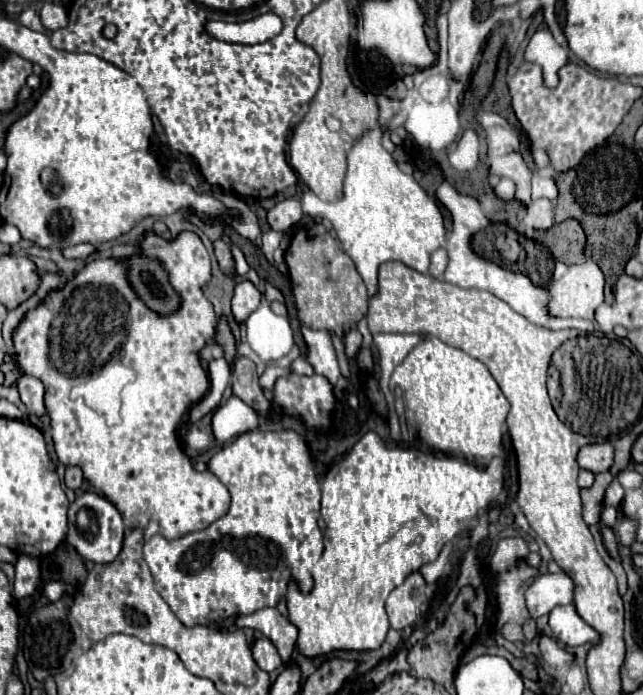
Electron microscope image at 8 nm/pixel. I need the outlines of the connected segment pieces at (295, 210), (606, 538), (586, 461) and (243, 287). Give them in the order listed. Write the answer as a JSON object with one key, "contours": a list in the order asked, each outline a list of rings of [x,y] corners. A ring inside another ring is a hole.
{"contours":[[[[285,199],[267,211],[267,221],[271,229],[283,233],[301,219],[301,203],[297,199]]],[[[601,525],[601,533],[603,533],[603,543],[605,543],[605,549],[611,553],[611,557],[615,561],[619,561],[619,553],[617,553],[617,539],[615,539],[615,533],[611,527],[605,527]]],[[[593,443],[579,449],[579,467],[593,473],[601,473],[613,465],[613,447],[611,443]]],[[[249,279],[237,281],[233,303],[231,303],[231,311],[235,319],[245,321],[245,317],[249,317],[249,313],[253,313],[253,309],[257,309],[259,303],[261,303],[261,291],[251,281]]]]}

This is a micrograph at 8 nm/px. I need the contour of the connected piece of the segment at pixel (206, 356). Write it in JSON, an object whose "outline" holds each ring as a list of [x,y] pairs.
{"outline":[[[209,343],[209,345],[201,351],[201,359],[203,359],[203,361],[213,361],[213,359],[221,358],[223,355],[223,349],[218,343]]]}

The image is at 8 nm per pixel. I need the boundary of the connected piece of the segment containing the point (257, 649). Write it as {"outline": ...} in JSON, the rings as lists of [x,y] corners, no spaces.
{"outline":[[[267,637],[257,639],[257,641],[253,643],[251,651],[253,651],[253,659],[257,661],[257,665],[259,665],[261,669],[265,669],[265,671],[275,671],[275,669],[279,669],[279,667],[283,665],[281,657],[277,655],[275,645],[273,645]]]}

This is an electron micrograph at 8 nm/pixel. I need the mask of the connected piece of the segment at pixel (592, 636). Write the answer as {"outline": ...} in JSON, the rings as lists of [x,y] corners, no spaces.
{"outline":[[[559,605],[549,613],[549,625],[553,635],[563,641],[567,647],[577,647],[583,643],[597,643],[599,641],[599,633],[585,623],[575,605]]]}

